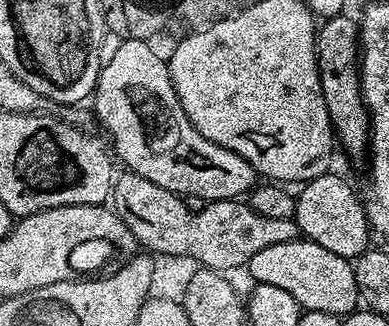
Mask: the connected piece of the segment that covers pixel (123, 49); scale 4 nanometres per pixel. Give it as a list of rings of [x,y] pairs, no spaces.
[[[145,39],[122,40],[120,49],[116,49],[116,54],[112,56],[112,61],[103,63],[102,71],[98,74],[98,83],[94,87],[94,111],[110,138],[109,146],[117,162],[122,162],[121,166],[125,170],[135,171],[140,177],[160,185],[160,189],[168,189],[174,195],[189,197],[191,200],[194,198],[215,203],[221,199],[242,199],[249,196],[259,182],[258,172],[252,164],[244,161],[244,157],[208,141],[194,128],[180,105],[180,97],[170,79],[167,60],[163,56],[161,59],[150,46]]]

